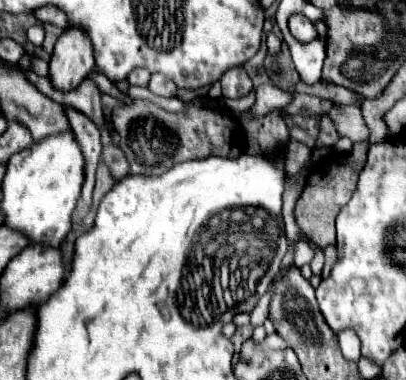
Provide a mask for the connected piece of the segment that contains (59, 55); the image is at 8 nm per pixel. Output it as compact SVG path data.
M82 27L66 29L56 41L52 61L50 61L50 79L58 89L78 87L94 67L94 49L88 33Z

